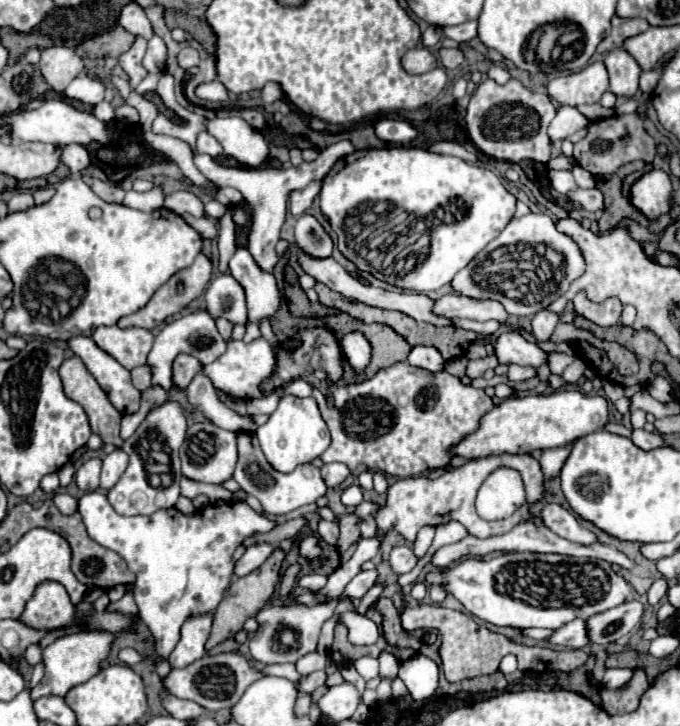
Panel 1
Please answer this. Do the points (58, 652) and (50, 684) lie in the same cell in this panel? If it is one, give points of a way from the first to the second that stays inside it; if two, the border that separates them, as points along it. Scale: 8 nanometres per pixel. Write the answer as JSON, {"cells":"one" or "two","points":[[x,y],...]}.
{"cells":"one","points":[[57,668]]}

